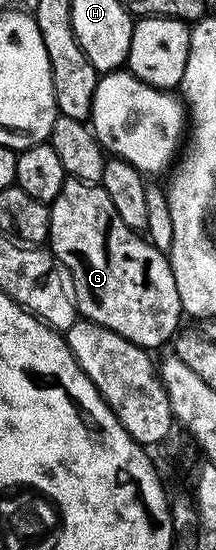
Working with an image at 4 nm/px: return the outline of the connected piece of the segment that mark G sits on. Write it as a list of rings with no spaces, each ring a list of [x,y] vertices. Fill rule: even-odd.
[[[66,177],[59,195],[49,205],[47,245],[72,276],[77,311],[84,320],[99,323],[150,351],[157,351],[160,345],[168,341],[170,344],[174,340],[175,334],[182,328],[183,314],[179,287],[175,287],[175,275],[171,271],[168,256],[155,248],[142,234],[129,229],[123,219],[119,219],[119,211],[115,211],[111,195],[107,195],[100,183]]]

